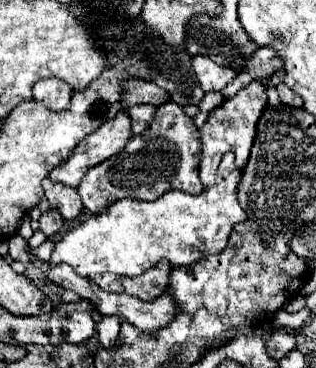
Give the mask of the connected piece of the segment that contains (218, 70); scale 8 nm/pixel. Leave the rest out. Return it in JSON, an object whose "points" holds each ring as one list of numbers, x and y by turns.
{"points":[[202,55,192,57,192,69,196,75,196,83,202,87,204,93,222,91,238,75,238,73,234,73,234,69,222,69,222,67,214,65,214,61,210,61,208,57,202,57]]}

